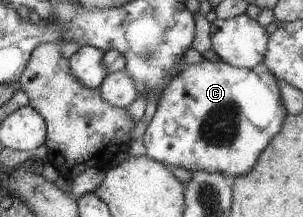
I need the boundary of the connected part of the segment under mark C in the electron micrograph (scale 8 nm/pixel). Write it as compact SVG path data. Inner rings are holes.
M203 59L199 63L185 65L167 82L141 140L145 155L161 164L189 171L221 172L237 178L246 175L254 167L258 156L282 130L287 115L278 80L265 64L261 62L253 68L237 68L221 60L210 62Z

